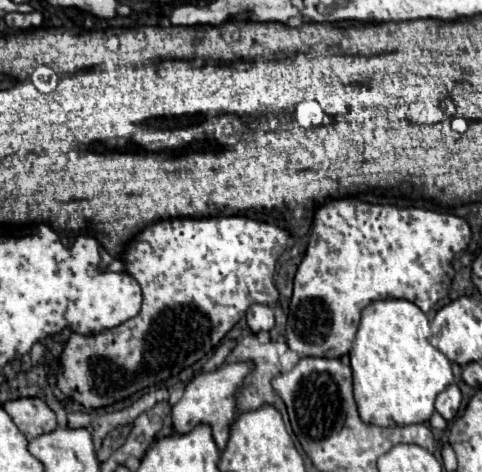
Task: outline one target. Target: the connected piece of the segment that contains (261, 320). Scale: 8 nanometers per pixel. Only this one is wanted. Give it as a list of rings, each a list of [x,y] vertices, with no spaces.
[[[254,304],[254,306],[250,306],[248,312],[246,312],[246,320],[248,320],[248,326],[250,326],[250,330],[254,334],[260,332],[260,330],[274,328],[274,312],[266,304]]]

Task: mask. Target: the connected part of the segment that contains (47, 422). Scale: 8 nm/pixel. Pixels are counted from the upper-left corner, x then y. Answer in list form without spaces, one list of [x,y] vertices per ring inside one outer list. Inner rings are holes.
[[[20,398],[20,400],[6,402],[4,410],[10,414],[14,424],[26,436],[36,438],[36,436],[42,436],[58,428],[56,414],[40,398]]]

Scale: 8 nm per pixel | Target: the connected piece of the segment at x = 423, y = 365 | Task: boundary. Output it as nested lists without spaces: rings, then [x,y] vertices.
[[[378,300],[362,310],[362,320],[350,364],[354,372],[354,398],[362,422],[372,426],[424,424],[434,412],[436,396],[452,384],[450,360],[430,344],[426,314],[408,300]]]

